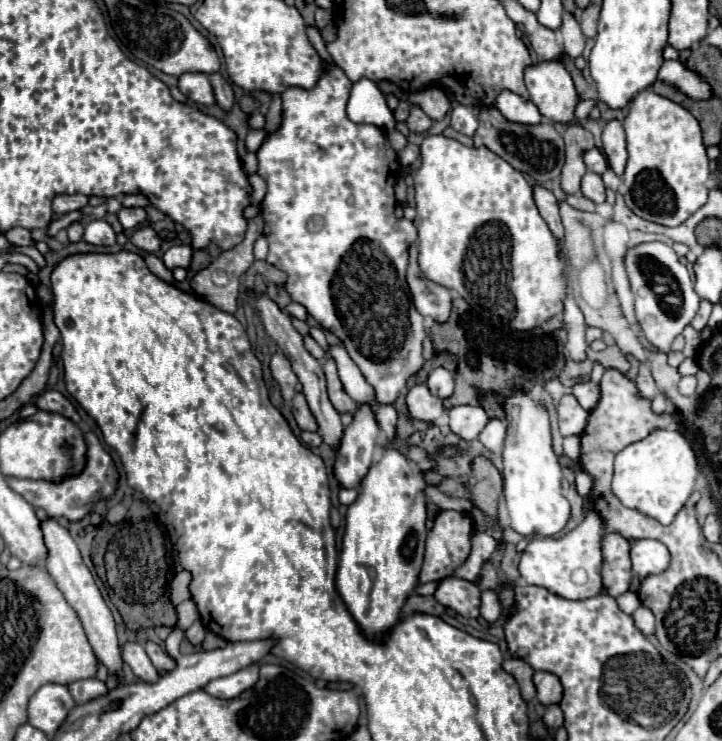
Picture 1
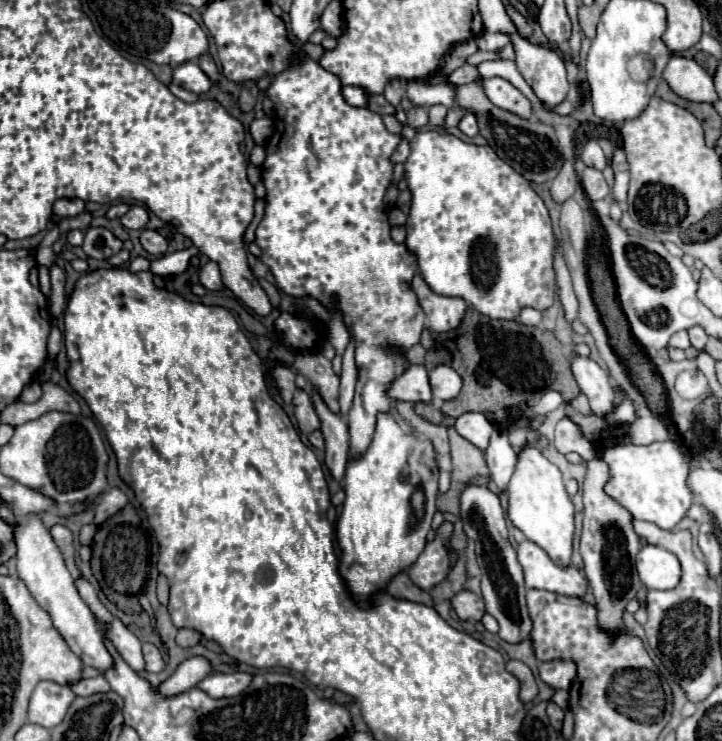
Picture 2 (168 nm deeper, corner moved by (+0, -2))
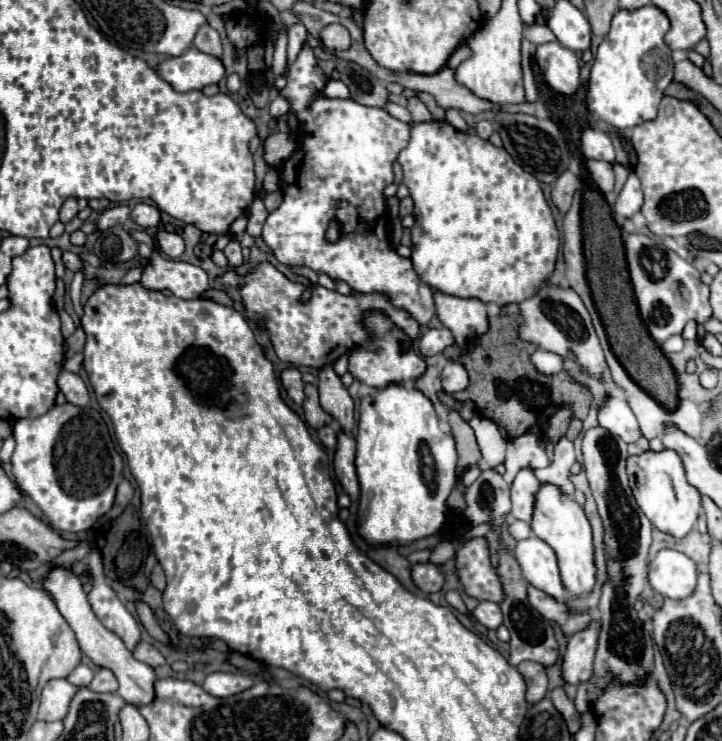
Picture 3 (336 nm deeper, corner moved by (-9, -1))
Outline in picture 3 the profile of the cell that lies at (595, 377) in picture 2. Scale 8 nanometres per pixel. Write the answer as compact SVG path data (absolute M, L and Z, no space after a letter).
M611 397L609 403L599 409L599 425L621 437L625 443L635 443L641 437L639 423L625 399Z

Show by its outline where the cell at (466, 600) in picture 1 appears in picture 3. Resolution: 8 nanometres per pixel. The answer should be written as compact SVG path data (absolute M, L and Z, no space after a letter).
M481 601L477 605L477 609L473 611L473 617L487 629L497 629L503 623L503 613L501 613L499 605L491 603L491 601Z

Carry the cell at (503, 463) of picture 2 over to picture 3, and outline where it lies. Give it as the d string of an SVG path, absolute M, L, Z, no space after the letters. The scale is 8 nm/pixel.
M521 469L511 485L511 515L521 521L531 521L535 511L535 495L539 491L539 481L533 477L531 469Z

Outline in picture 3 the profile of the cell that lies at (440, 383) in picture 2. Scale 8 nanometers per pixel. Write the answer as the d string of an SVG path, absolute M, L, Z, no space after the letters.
M447 361L447 365L441 371L441 383L447 393L463 391L469 385L469 377L467 377L465 367L459 361Z

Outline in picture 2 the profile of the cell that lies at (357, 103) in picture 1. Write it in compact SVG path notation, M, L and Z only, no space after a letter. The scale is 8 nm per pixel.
M344 86L344 98L350 106L356 106L356 108L362 108L362 106L368 106L368 98L370 94L360 88L360 86Z

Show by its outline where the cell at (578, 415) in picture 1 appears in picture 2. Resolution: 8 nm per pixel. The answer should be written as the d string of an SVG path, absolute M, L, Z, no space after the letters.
M566 416L556 424L554 444L562 454L578 452L582 458L594 458L596 456L594 444L582 434L582 428L576 422L572 422L570 418L566 418Z

